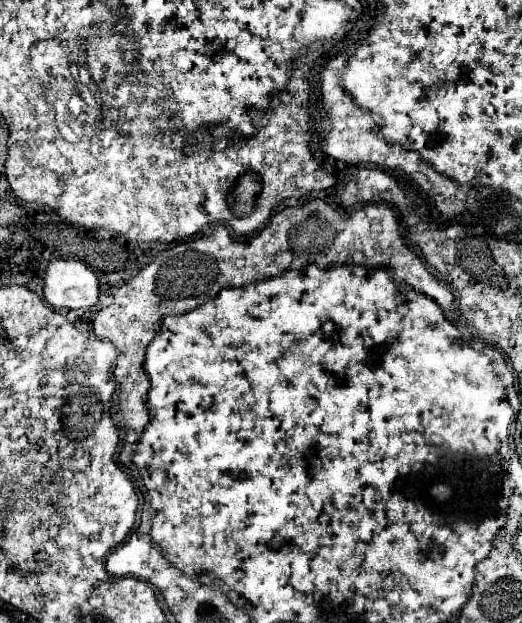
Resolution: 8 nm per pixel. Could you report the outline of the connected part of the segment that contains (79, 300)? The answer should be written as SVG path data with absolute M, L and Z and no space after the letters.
M54 258L46 266L44 298L52 308L90 308L98 300L98 278L78 260Z

